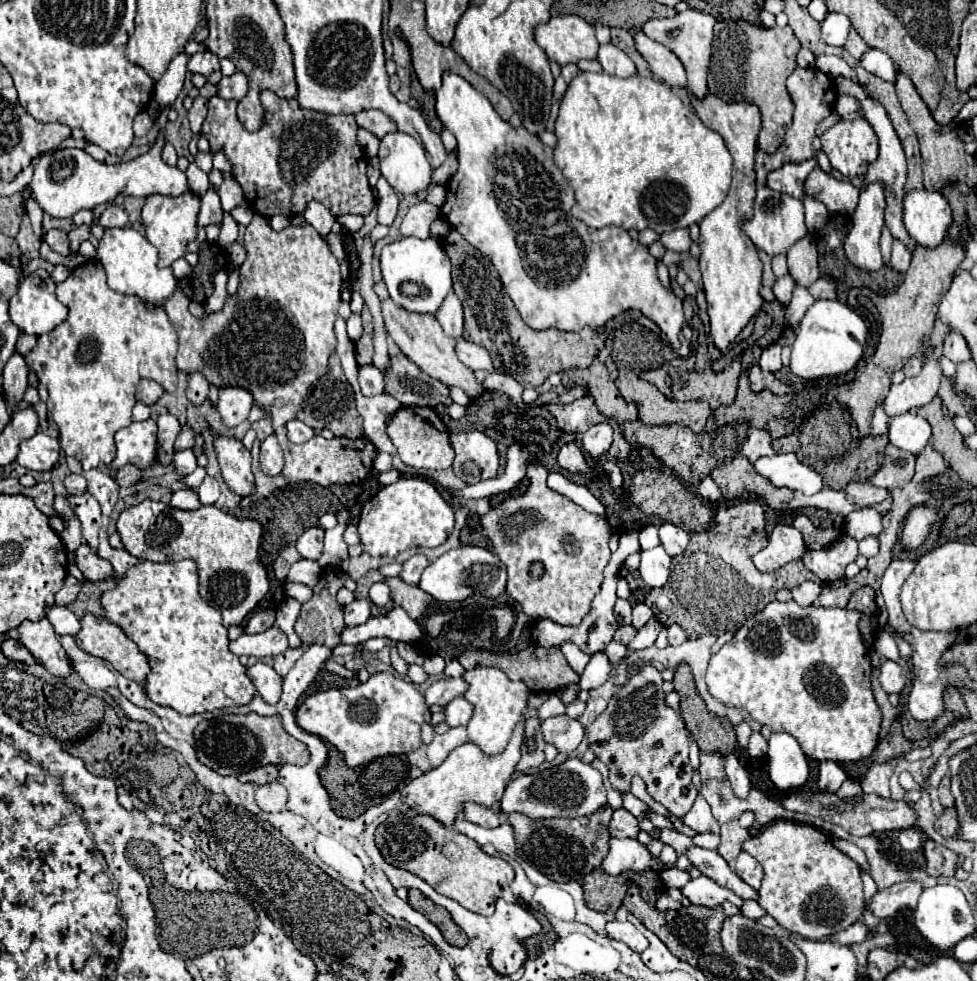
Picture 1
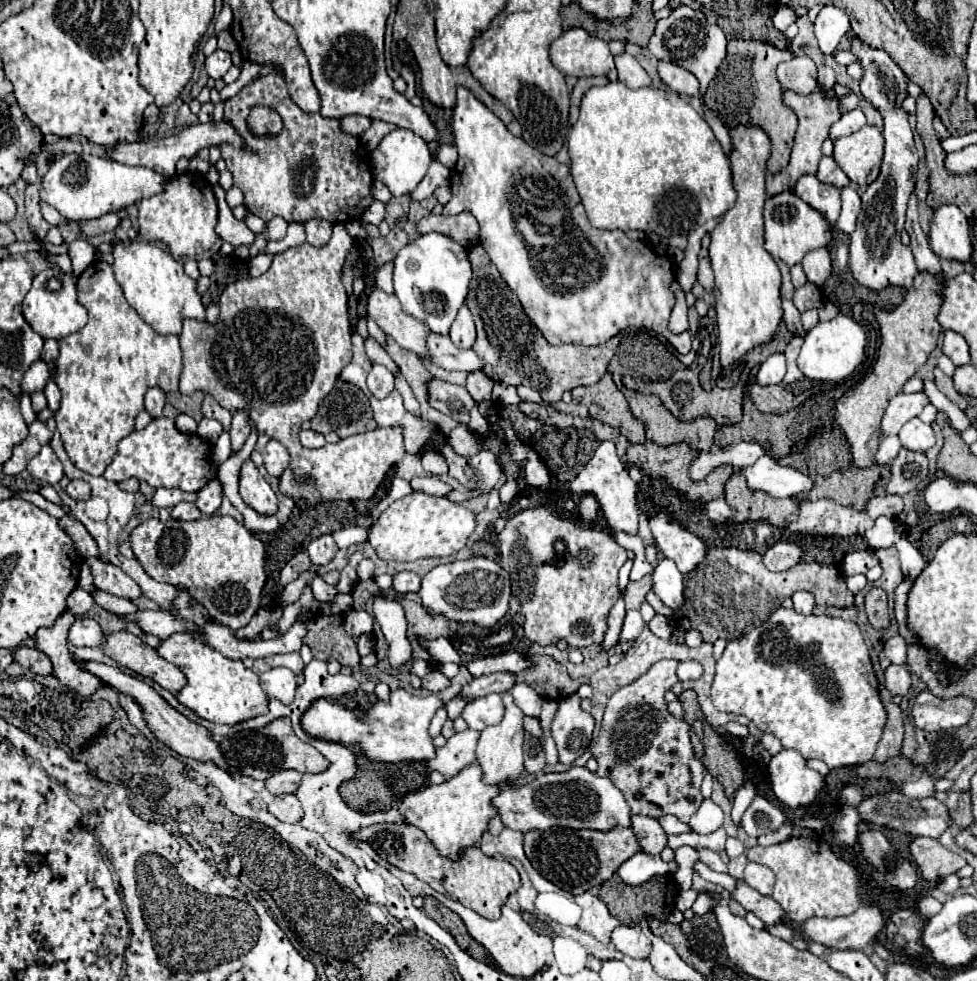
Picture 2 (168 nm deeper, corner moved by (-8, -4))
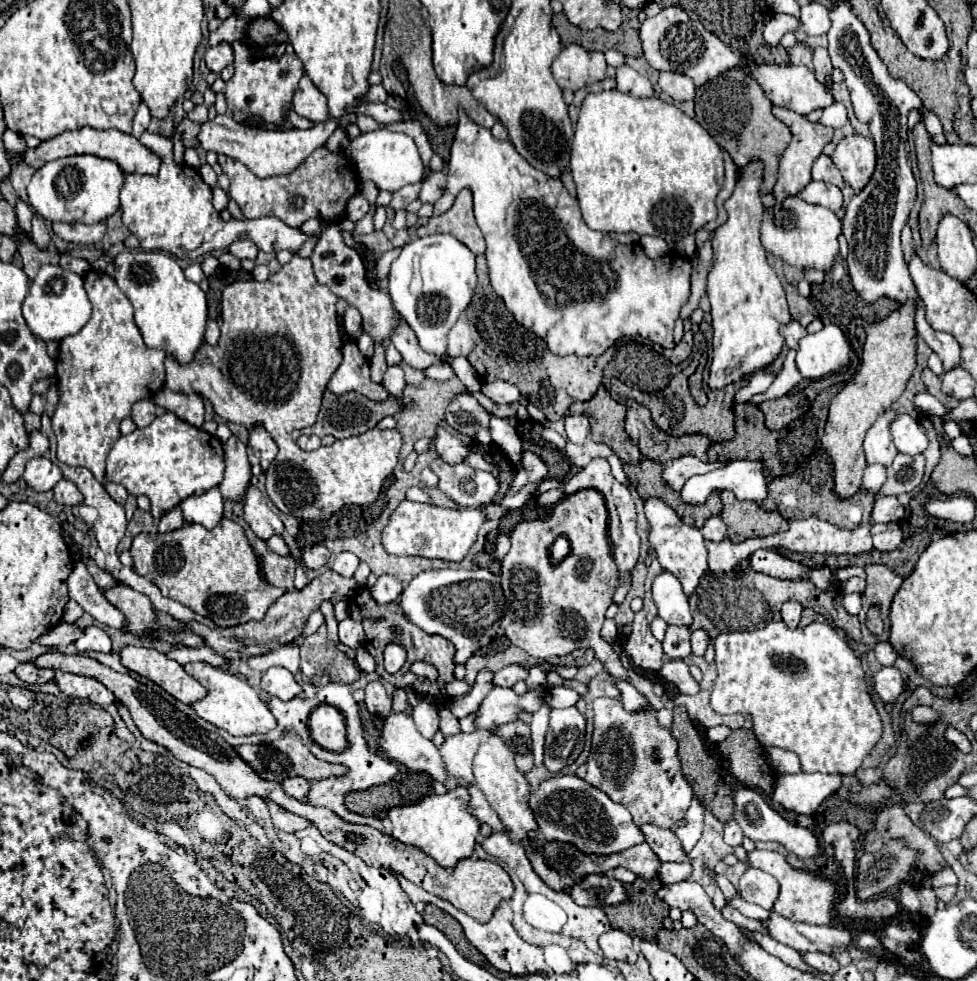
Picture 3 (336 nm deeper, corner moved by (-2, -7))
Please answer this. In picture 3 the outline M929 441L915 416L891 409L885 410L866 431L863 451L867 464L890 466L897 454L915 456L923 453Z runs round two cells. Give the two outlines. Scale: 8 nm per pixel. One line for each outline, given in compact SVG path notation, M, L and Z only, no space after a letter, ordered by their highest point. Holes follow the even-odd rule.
M887 409L876 418L871 428L866 431L863 441L863 451L867 464L882 464L890 466L898 453L893 443L890 425L897 417L902 415L901 411Z
M902 412L902 415L892 422L890 428L898 453L915 456L926 450L929 441L915 416Z

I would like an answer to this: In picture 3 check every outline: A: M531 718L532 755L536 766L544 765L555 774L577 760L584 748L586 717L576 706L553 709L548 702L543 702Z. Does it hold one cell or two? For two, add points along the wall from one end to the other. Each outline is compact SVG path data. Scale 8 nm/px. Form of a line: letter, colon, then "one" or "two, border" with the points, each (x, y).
A: two, border (553, 709), (549, 712), (548, 726), (544, 736), (543, 764)

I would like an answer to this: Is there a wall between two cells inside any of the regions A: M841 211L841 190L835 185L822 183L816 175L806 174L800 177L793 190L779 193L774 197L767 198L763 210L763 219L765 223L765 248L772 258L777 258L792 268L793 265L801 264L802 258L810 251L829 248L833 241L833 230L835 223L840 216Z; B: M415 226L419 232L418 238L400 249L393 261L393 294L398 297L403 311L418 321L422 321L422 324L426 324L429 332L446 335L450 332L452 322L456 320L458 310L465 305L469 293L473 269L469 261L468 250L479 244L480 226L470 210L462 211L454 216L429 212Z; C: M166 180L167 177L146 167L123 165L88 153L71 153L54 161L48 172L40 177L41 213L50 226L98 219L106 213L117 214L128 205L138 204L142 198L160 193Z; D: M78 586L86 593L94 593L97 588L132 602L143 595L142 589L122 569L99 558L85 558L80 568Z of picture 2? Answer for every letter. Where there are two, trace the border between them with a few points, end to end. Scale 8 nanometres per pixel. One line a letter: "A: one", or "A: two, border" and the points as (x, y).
A: two, border (792, 190), (819, 210), (833, 229)
B: two, border (419, 234), (433, 231), (445, 233), (467, 250)
C: two, border (41, 202), (43, 201), (53, 206), (67, 221)
D: two, border (85, 562), (93, 576), (93, 583), (97, 587)

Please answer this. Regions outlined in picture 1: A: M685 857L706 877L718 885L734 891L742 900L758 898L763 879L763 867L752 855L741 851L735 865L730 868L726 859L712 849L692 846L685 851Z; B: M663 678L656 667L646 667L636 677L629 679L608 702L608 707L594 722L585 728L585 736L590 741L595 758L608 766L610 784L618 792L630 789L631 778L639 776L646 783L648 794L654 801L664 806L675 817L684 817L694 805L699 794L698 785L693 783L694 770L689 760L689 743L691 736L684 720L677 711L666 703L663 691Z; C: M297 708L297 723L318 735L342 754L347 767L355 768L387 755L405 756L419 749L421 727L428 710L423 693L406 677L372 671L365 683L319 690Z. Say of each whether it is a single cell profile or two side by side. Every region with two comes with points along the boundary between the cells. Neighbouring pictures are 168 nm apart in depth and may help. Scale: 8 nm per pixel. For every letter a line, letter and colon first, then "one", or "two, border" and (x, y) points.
A: two, border (733, 868), (744, 881), (756, 892)
B: one
C: one

